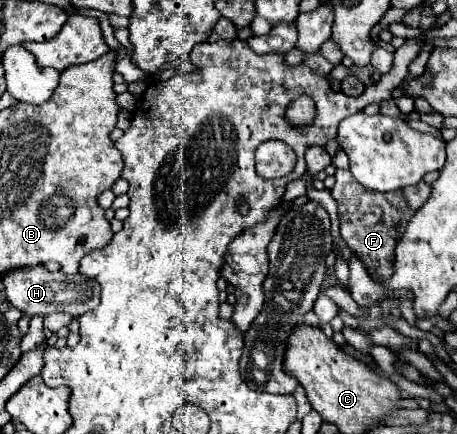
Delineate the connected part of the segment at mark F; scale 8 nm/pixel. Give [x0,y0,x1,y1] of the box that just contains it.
[330,169,432,283]

